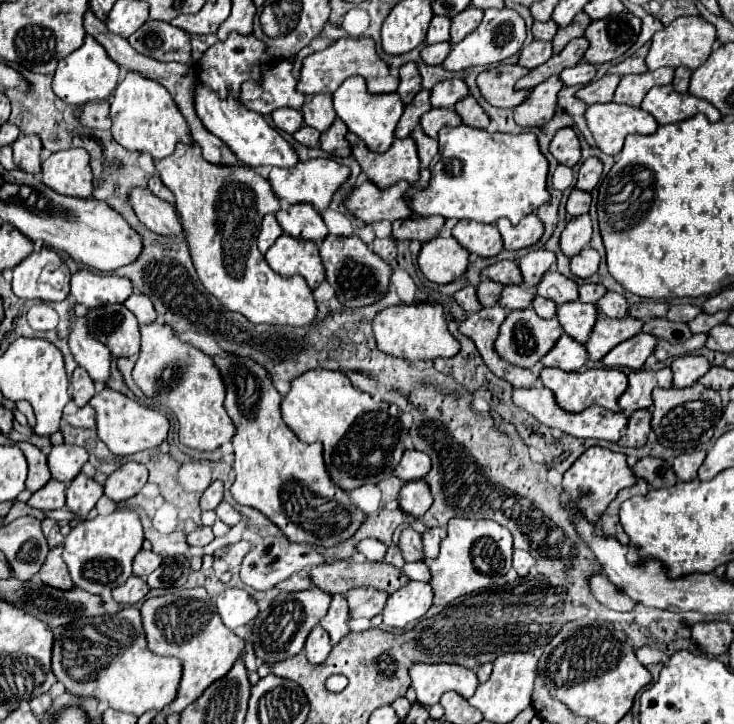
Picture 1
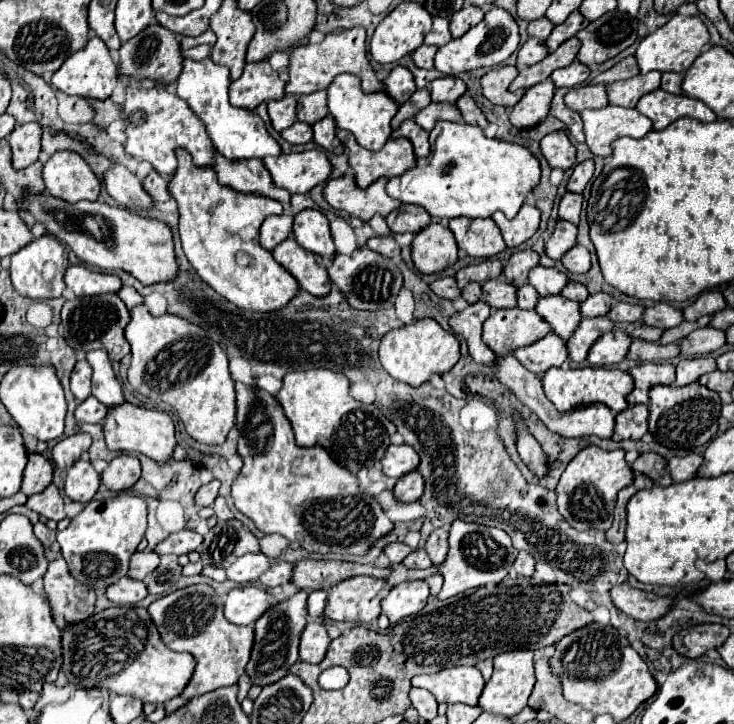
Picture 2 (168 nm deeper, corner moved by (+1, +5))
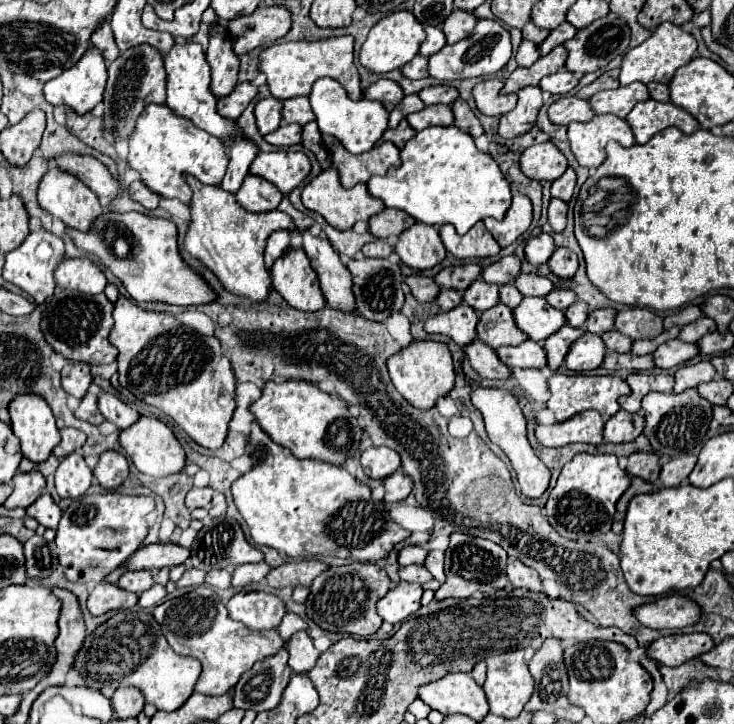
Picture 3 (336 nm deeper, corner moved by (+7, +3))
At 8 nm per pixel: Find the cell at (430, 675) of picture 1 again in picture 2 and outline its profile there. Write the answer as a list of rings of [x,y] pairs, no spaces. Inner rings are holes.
[[[475,666],[443,668],[435,674],[413,676],[411,682],[417,688],[429,690],[437,698],[437,702],[463,702],[469,706],[477,704],[485,686],[485,680]]]

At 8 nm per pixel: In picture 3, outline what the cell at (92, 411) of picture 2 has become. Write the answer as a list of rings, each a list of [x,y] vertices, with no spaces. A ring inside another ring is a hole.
[[[87,392],[83,398],[81,398],[81,406],[75,410],[75,416],[81,418],[81,420],[87,420],[95,426],[99,426],[105,418],[103,414],[99,414],[99,408],[97,408],[97,396],[93,392]]]

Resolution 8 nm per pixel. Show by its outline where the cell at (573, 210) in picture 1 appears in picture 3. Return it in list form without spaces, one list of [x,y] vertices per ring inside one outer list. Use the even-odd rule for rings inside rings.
[[[555,198],[555,200],[551,200],[547,212],[549,212],[549,224],[551,224],[553,232],[563,232],[565,224],[567,224],[567,204],[559,202]]]

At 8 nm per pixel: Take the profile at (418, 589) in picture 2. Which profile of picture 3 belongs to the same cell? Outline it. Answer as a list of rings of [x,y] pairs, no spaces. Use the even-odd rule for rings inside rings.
[[[399,582],[393,590],[389,590],[389,594],[385,594],[385,598],[377,602],[377,612],[385,622],[403,622],[407,616],[419,610],[421,594],[421,586],[415,586],[411,582]]]

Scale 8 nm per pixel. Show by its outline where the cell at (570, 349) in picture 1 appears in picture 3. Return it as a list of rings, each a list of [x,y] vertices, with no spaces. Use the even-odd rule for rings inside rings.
[[[525,340],[519,346],[501,346],[495,350],[499,360],[509,368],[545,368],[547,356],[539,342]]]

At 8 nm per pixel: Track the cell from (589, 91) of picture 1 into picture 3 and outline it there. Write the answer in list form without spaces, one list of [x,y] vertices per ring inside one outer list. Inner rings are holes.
[[[563,96],[555,100],[549,110],[549,120],[559,126],[567,126],[569,122],[589,122],[593,118],[591,106],[587,106],[587,100],[581,100],[577,96]]]

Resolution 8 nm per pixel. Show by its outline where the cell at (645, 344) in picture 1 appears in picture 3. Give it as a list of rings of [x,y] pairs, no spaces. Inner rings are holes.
[[[583,334],[581,338],[577,338],[571,344],[571,348],[565,356],[565,366],[573,372],[595,370],[601,366],[605,352],[607,350],[603,350],[603,342],[599,342],[599,336]]]

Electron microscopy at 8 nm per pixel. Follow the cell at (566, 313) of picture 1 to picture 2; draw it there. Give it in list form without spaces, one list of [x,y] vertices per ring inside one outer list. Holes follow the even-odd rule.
[[[561,294],[549,296],[549,298],[539,298],[537,312],[551,324],[553,332],[557,336],[561,336],[563,340],[571,338],[581,322],[579,302],[567,300]]]

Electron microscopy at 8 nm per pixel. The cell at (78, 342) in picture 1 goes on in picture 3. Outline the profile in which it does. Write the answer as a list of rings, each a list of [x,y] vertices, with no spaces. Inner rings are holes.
[[[99,392],[99,410],[105,416],[105,420],[115,424],[119,430],[129,428],[133,422],[139,420],[137,410],[129,408],[125,402],[121,402],[119,398],[113,398],[107,392]]]

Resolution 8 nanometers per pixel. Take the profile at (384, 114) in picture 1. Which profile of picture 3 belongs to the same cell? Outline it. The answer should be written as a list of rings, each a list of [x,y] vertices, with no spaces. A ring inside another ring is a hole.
[[[319,78],[311,88],[309,102],[311,102],[311,110],[315,114],[315,122],[319,124],[321,134],[335,136],[351,154],[371,150],[373,144],[381,138],[381,134],[387,130],[389,114],[387,110],[383,110],[383,106],[379,106],[379,102],[371,102],[367,98],[353,102],[333,78]]]

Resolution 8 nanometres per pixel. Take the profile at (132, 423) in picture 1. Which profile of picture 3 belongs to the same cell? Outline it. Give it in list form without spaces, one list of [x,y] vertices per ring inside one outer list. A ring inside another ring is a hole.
[[[141,416],[139,422],[129,426],[127,430],[121,430],[119,440],[121,440],[121,446],[125,448],[125,452],[131,456],[137,470],[143,474],[149,474],[153,478],[163,478],[163,476],[171,476],[171,474],[179,474],[185,468],[185,452],[183,452],[181,444],[173,436],[173,432],[157,418]]]

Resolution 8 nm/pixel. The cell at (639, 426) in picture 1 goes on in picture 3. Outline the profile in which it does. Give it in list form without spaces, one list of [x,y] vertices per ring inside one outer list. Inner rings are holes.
[[[619,410],[605,422],[603,438],[607,442],[633,442],[643,432],[643,416],[631,414],[627,410]]]

